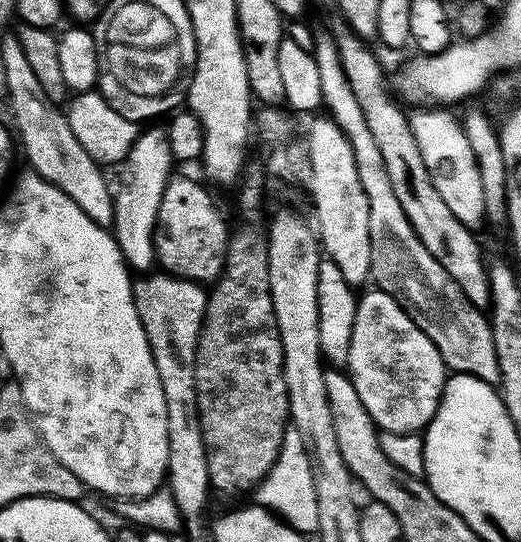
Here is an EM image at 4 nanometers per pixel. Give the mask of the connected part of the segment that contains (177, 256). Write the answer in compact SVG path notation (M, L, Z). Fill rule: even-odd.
M175 173L171 176L160 200L158 224L154 227L157 265L175 278L187 278L199 284L213 283L226 262L227 241L226 222L213 196L196 179L186 174Z

